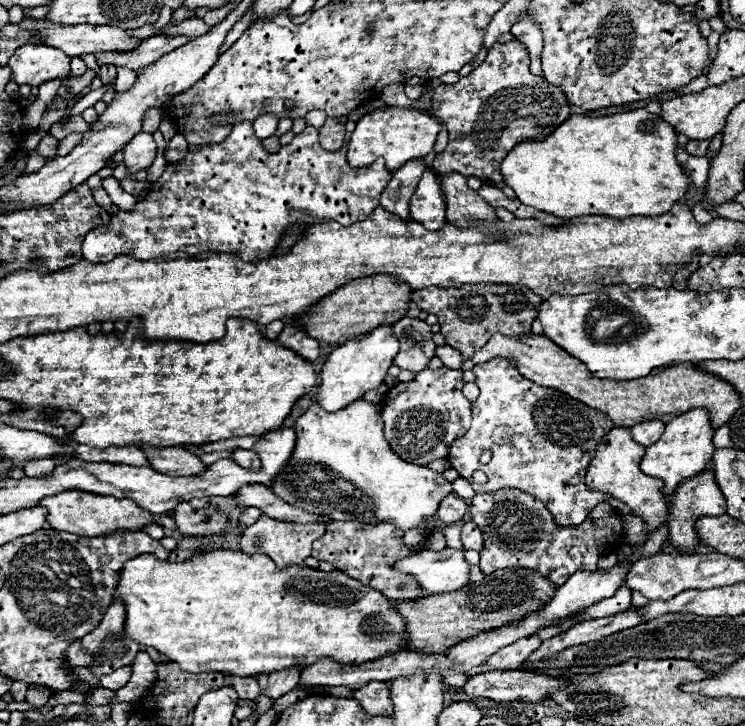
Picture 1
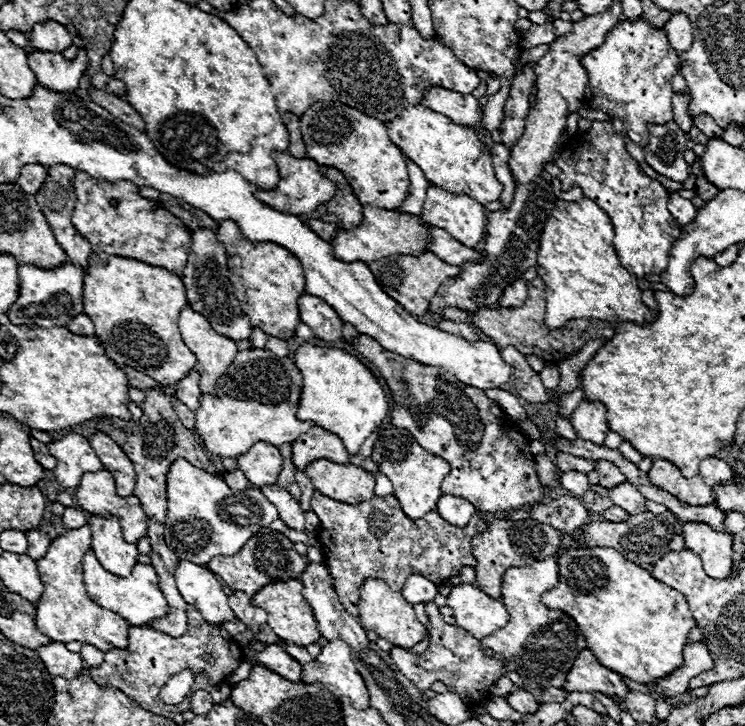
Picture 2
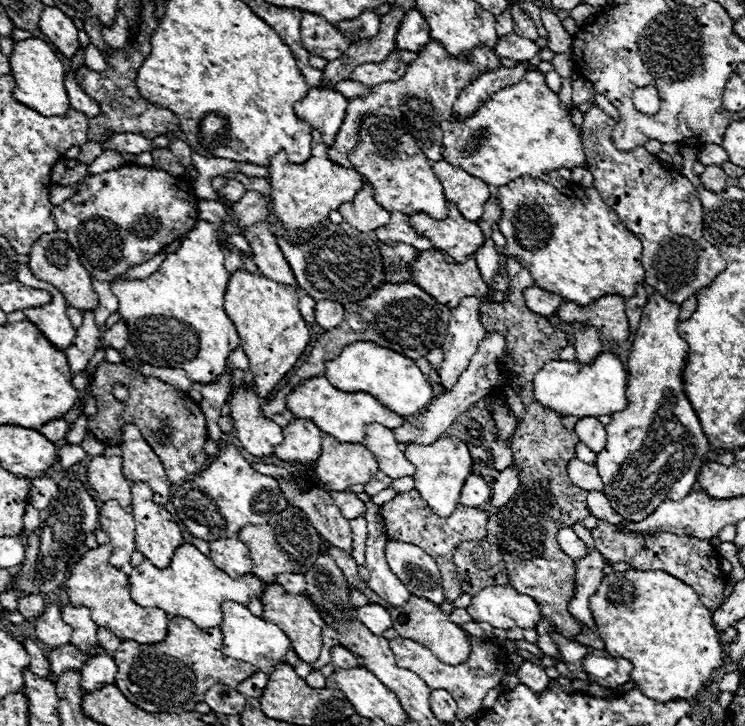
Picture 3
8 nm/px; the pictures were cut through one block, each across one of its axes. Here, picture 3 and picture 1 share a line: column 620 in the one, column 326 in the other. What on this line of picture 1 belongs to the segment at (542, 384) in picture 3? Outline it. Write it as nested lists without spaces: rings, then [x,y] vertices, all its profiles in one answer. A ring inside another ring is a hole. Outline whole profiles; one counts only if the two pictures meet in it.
[[[382,324],[376,330],[338,346],[328,356],[328,360],[322,368],[322,374],[320,374],[322,384],[318,386],[316,402],[328,412],[336,412],[336,410],[348,406],[350,402],[362,398],[368,390],[382,386],[384,376],[388,374],[388,368],[392,366],[398,352],[400,352],[400,344],[398,344],[398,338],[392,334],[390,324]]]

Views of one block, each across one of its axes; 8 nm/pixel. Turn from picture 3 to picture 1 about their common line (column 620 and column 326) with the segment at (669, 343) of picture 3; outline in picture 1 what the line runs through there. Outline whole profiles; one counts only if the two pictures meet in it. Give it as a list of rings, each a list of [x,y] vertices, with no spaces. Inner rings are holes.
[[[354,400],[338,412],[326,412],[318,404],[312,404],[304,416],[294,424],[296,430],[296,448],[284,470],[272,480],[272,492],[286,500],[292,506],[302,508],[304,512],[330,516],[332,520],[342,522],[364,522],[364,524],[396,524],[402,530],[410,530],[420,524],[426,516],[434,516],[442,498],[452,494],[452,484],[428,470],[426,466],[416,466],[402,460],[392,452],[390,444],[384,438],[384,422],[376,404],[366,400]]]

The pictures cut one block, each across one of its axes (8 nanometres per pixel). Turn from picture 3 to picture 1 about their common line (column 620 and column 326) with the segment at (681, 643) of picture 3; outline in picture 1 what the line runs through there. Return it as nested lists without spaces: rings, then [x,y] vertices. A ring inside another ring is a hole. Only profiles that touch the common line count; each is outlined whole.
[[[214,550],[214,552],[206,552],[200,556],[194,556],[188,562],[166,562],[166,560],[156,560],[148,554],[138,556],[134,560],[128,560],[120,572],[120,582],[116,588],[116,598],[124,600],[126,606],[126,636],[136,640],[142,646],[152,646],[158,652],[166,654],[172,662],[180,664],[180,668],[184,668],[186,672],[192,674],[202,674],[202,672],[222,672],[222,674],[232,674],[232,676],[258,676],[258,674],[272,674],[272,672],[280,672],[280,670],[288,670],[292,666],[300,666],[306,668],[312,662],[320,660],[320,658],[332,658],[340,664],[364,664],[364,662],[372,662],[372,660],[380,660],[388,654],[394,652],[402,652],[402,650],[410,650],[408,648],[408,634],[406,634],[406,622],[404,618],[396,612],[394,604],[386,598],[384,602],[384,594],[364,586],[362,582],[350,578],[348,574],[336,570],[336,572],[322,572],[322,570],[314,570],[314,568],[302,568],[302,566],[286,566],[286,568],[278,568],[272,560],[268,560],[266,556],[244,556],[238,550]]]

